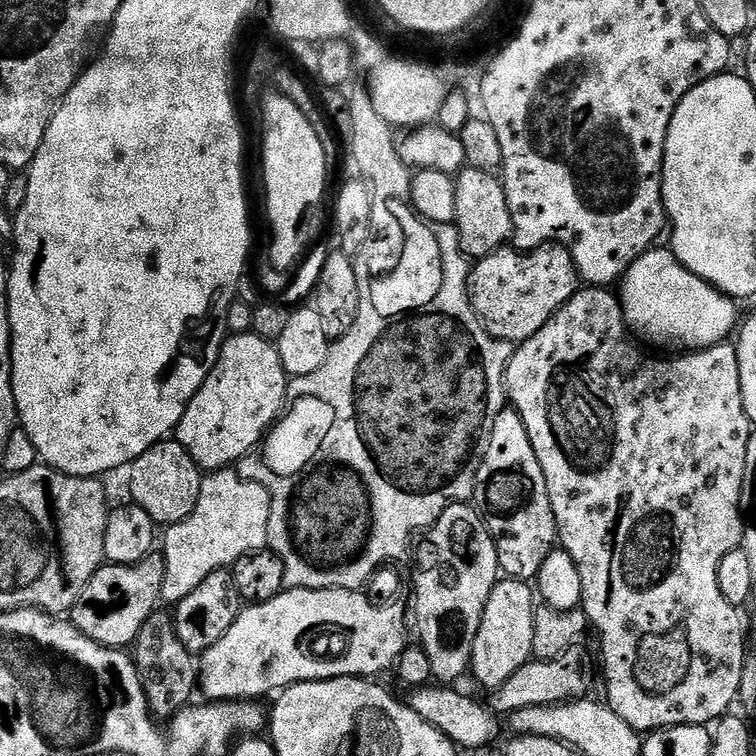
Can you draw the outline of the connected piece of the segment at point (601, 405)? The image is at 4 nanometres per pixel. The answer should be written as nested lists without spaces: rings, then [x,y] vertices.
[[[584,286],[575,292],[534,334],[534,338],[524,341],[513,351],[510,362],[504,371],[504,391],[506,400],[511,407],[515,408],[517,414],[526,422],[526,434],[530,434],[530,442],[534,446],[534,454],[538,454],[538,462],[542,466],[542,474],[546,478],[546,490],[550,494],[550,506],[554,510],[556,519],[556,530],[558,533],[558,544],[563,551],[574,558],[574,566],[578,566],[578,575],[582,578],[582,611],[587,623],[592,624],[600,631],[600,652],[604,655],[604,688],[608,691],[606,703],[618,714],[618,718],[626,718],[630,726],[634,726],[637,732],[647,734],[655,732],[657,728],[673,728],[683,724],[702,724],[711,725],[729,711],[728,708],[733,703],[737,703],[739,686],[742,679],[742,666],[746,655],[744,649],[744,620],[740,617],[741,609],[735,604],[726,602],[722,598],[722,590],[718,590],[718,566],[722,566],[722,558],[730,554],[730,550],[741,547],[746,521],[743,512],[740,511],[740,499],[742,498],[742,478],[746,474],[746,450],[750,446],[750,438],[754,435],[754,422],[746,414],[746,406],[742,402],[742,378],[738,370],[738,358],[736,357],[735,343],[725,342],[716,344],[712,348],[704,348],[701,352],[690,352],[687,354],[673,355],[673,360],[659,360],[656,356],[647,356],[643,352],[645,349],[630,335],[627,324],[624,323],[624,311],[620,305],[619,295],[615,291],[609,290],[604,286]]]

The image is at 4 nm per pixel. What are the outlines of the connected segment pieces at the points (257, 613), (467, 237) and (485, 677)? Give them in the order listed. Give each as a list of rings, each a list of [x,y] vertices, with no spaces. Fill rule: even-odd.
[[[289,588],[270,598],[270,602],[245,607],[236,615],[234,626],[230,626],[230,630],[226,630],[226,634],[222,634],[222,638],[218,638],[218,642],[199,657],[199,691],[204,691],[208,695],[205,697],[212,702],[252,702],[260,698],[256,696],[264,696],[267,692],[276,694],[291,684],[317,679],[318,664],[306,662],[296,647],[298,640],[309,630],[309,625],[328,620],[328,616],[324,616],[324,600],[340,600],[340,604],[344,604],[344,588]]]
[[[465,167],[455,177],[454,214],[456,233],[460,236],[460,249],[473,261],[494,254],[505,247],[512,238],[510,208],[506,206],[506,190],[499,175]]]
[[[501,578],[497,580],[494,590],[490,590],[490,598],[484,607],[482,622],[474,638],[470,665],[470,676],[482,687],[488,688],[487,690],[500,688],[502,682],[506,682],[506,678],[514,674],[514,670],[522,670],[522,666],[526,666],[528,661],[533,659],[537,607],[533,585],[523,580]]]

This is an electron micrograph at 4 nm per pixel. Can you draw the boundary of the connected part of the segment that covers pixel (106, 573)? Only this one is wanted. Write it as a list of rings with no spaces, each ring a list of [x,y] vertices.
[[[161,555],[147,556],[137,564],[105,563],[92,577],[70,609],[70,622],[86,638],[107,648],[127,649],[135,644],[142,626],[161,603],[160,586],[164,581]]]

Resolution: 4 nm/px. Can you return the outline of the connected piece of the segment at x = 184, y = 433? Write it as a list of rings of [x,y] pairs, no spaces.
[[[232,334],[225,339],[224,345],[220,347],[218,358],[214,362],[214,366],[210,370],[210,374],[202,382],[202,386],[194,394],[194,398],[188,404],[188,408],[182,414],[180,424],[176,427],[174,436],[180,441],[180,444],[190,454],[190,458],[194,458],[194,462],[205,473],[214,472],[221,468],[227,468],[235,465],[235,460],[240,460],[252,447],[259,445],[265,439],[266,433],[271,429],[272,425],[276,423],[278,417],[281,415],[282,409],[285,407],[288,399],[288,382],[289,375],[285,372],[282,366],[282,358],[280,357],[280,349],[271,340],[264,340],[255,334]]]

